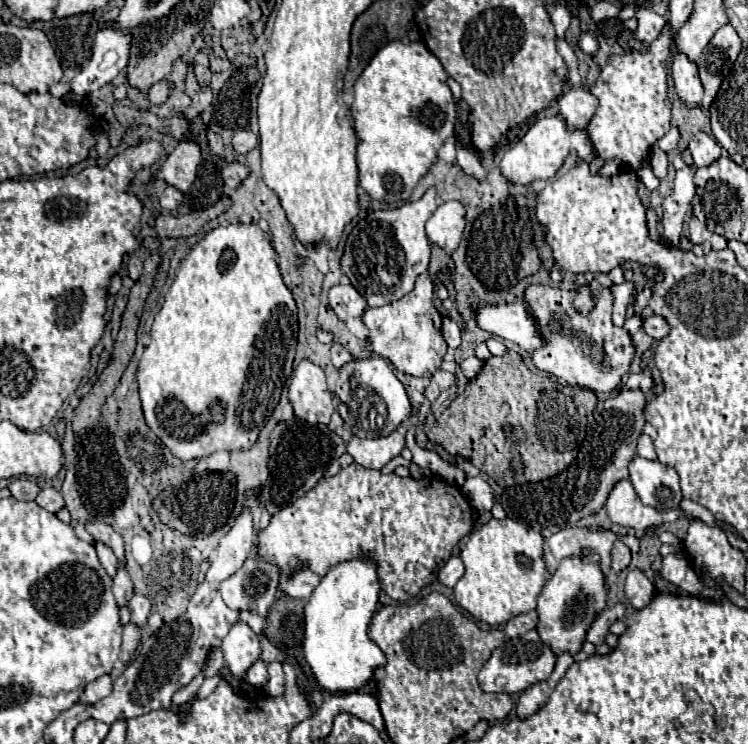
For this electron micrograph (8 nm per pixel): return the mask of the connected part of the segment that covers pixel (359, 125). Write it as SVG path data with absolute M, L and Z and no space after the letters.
M390 41L374 55L370 65L356 81L350 115L358 139L358 183L372 199L386 205L398 205L400 201L406 201L416 183L428 173L438 149L446 143L448 137L454 135L456 101L446 79L448 73L444 71L442 63L430 53L424 43Z

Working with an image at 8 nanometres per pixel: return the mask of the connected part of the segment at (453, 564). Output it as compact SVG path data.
M452 557L452 559L440 569L438 581L444 583L446 587L454 587L462 575L464 575L464 563L460 561L460 557Z

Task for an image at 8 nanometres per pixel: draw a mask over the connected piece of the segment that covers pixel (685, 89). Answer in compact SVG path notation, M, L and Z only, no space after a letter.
M676 53L674 55L674 65L672 65L672 79L674 79L674 89L678 93L678 97L682 99L682 103L692 109L692 107L700 107L702 105L702 97L704 97L704 89L698 77L698 67L696 63L692 63L686 55Z

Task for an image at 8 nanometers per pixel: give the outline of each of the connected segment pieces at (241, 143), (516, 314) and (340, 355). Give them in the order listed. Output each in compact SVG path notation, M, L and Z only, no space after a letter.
M242 129L242 131L238 131L238 133L234 135L234 139L232 139L232 145L234 145L234 149L236 149L238 153L246 155L250 149L254 149L254 147L258 145L258 137L256 137L252 131L246 131L246 129Z
M524 303L498 307L474 305L474 309L476 321L484 331L508 339L528 353L544 347L544 337L536 325L536 319L532 317L532 313Z
M332 343L330 353L332 353L332 363L334 363L336 369L340 369L342 365L346 365L346 363L350 363L350 361L354 359L354 357L352 357L342 345L338 345L338 343Z

